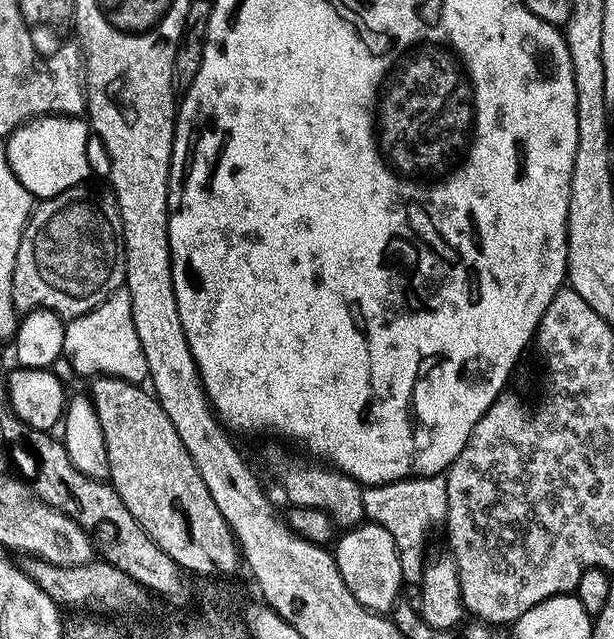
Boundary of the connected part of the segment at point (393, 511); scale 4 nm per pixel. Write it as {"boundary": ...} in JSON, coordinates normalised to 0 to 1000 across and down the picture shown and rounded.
{"boundary":[[[730,745],[715,746],[668,746],[663,753],[645,753],[635,759],[603,759],[593,767],[591,790],[596,811],[606,820],[616,822],[643,844],[643,856],[648,858],[650,875],[655,878],[655,900],[658,908],[673,919],[684,917],[692,906],[695,876],[692,864],[699,859],[699,839],[705,828],[726,820],[731,814],[731,782],[728,781]]]}

